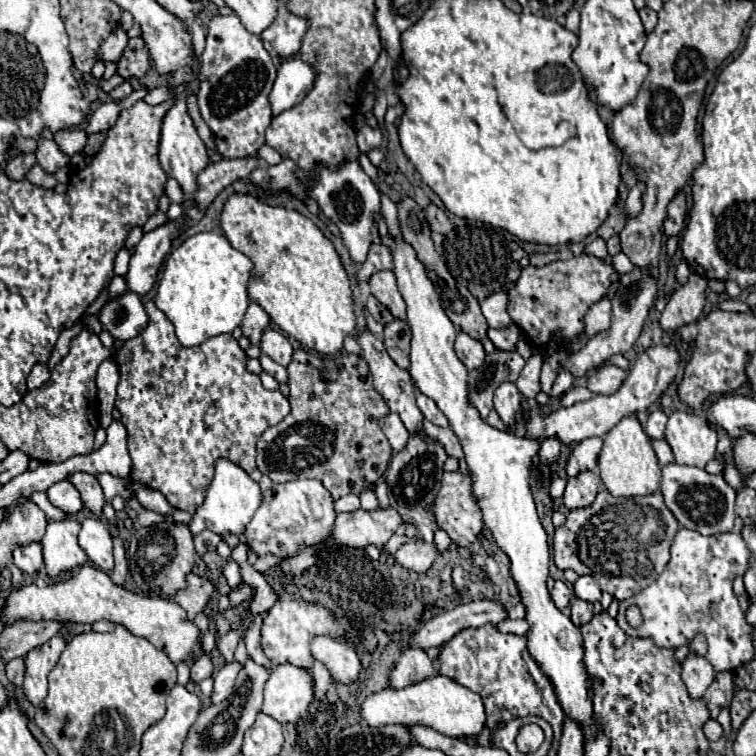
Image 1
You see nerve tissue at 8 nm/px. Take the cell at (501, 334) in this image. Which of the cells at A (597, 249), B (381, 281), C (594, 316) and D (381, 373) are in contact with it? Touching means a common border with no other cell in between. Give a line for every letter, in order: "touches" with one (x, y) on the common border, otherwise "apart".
A: apart
B: apart
C: apart
D: apart

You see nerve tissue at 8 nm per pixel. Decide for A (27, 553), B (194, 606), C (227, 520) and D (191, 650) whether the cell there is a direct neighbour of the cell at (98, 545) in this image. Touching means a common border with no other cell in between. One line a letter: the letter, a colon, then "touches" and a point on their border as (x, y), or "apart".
A: apart
B: apart
C: apart
D: touches (98, 568)

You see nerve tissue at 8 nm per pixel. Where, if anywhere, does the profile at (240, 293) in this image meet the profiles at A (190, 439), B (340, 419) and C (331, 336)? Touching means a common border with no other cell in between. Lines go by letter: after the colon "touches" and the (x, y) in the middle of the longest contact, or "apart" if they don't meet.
A: touches (175, 332)
B: apart
C: touches (246, 256)

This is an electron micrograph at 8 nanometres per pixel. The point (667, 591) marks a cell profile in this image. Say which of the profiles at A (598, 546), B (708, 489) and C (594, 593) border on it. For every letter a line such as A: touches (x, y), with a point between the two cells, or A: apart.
A: touches (659, 574)
B: touches (706, 534)
C: apart

